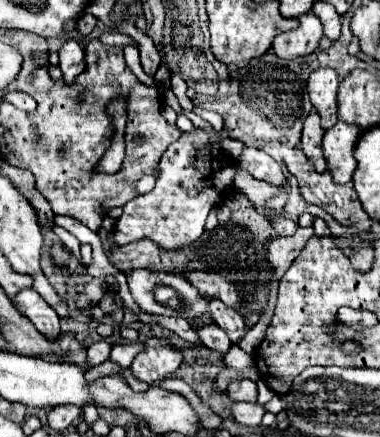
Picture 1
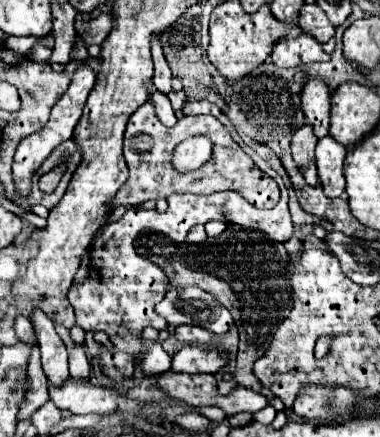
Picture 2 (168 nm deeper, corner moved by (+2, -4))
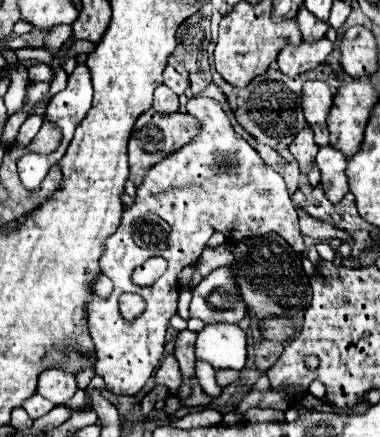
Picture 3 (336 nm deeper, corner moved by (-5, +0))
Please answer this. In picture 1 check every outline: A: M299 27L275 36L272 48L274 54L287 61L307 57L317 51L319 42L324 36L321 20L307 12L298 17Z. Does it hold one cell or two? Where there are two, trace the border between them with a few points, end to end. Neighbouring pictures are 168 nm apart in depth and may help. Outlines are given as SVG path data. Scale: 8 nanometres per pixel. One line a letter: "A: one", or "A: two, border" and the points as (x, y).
A: one

